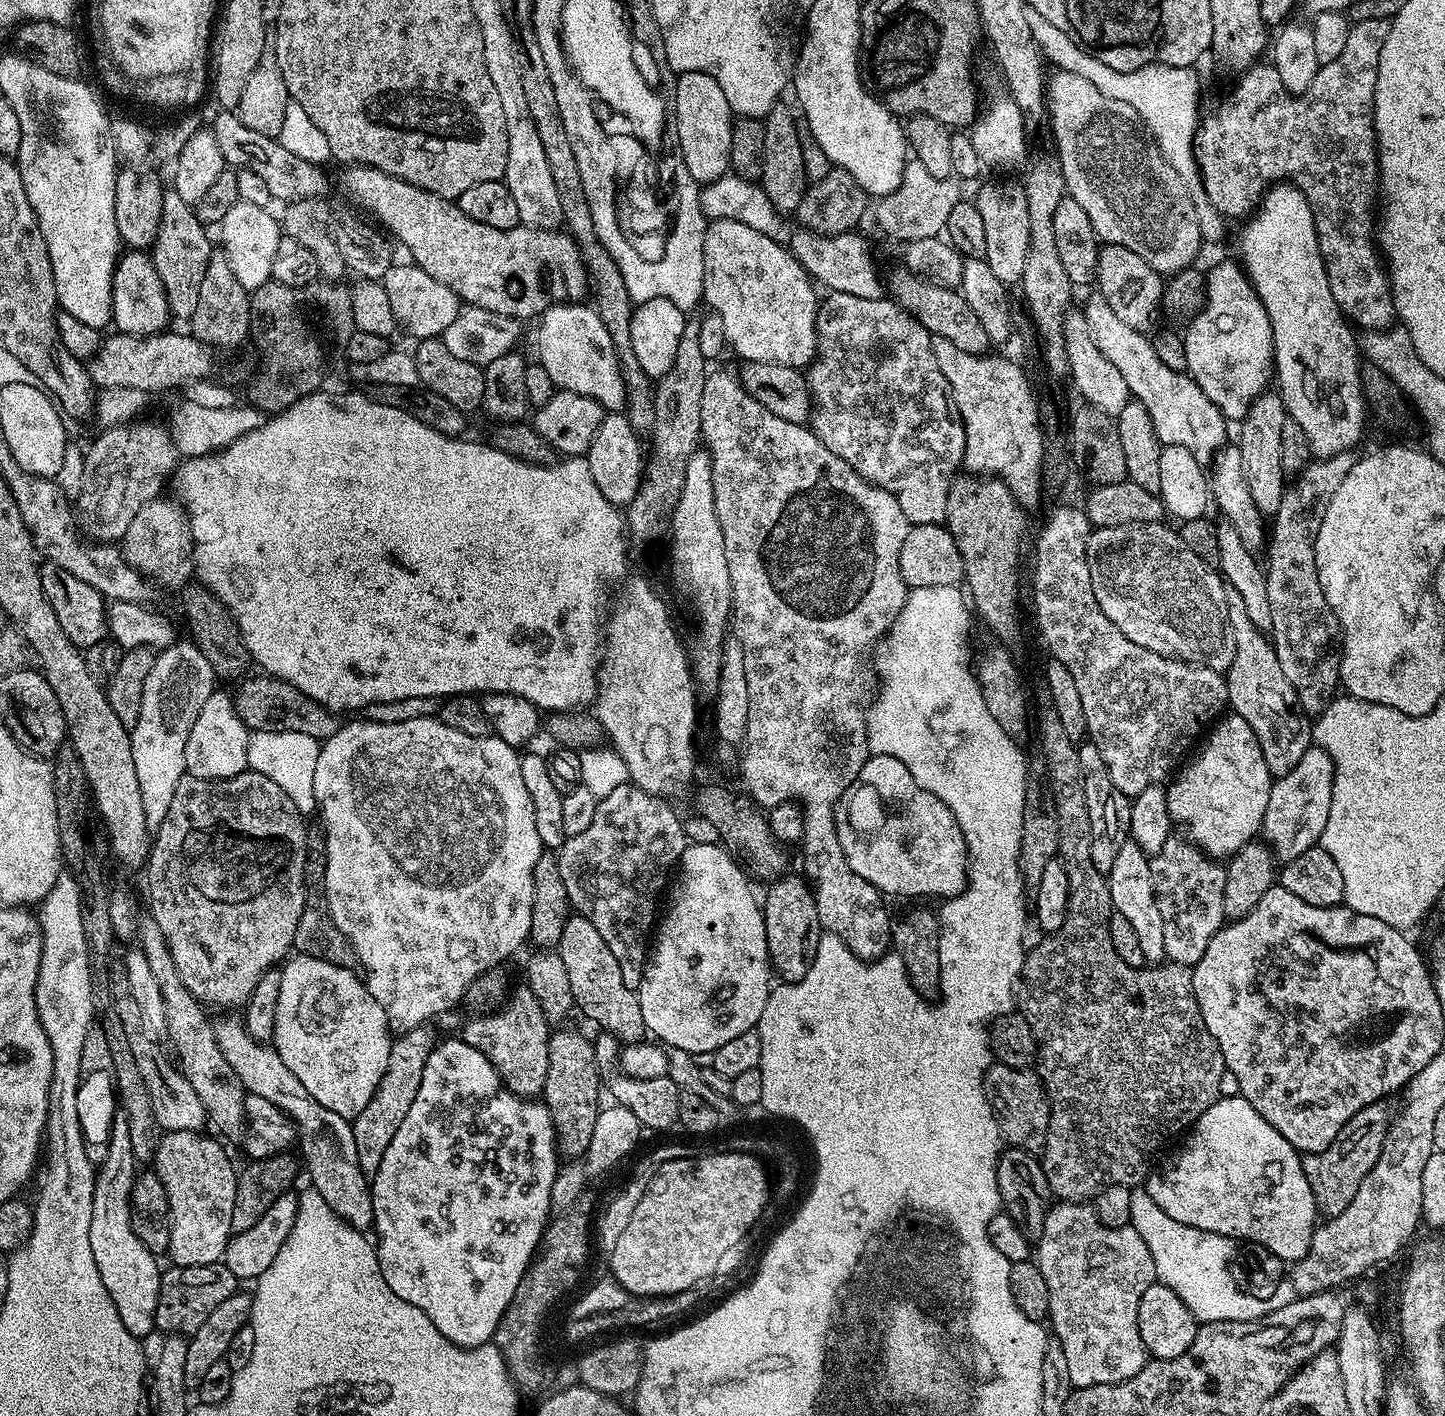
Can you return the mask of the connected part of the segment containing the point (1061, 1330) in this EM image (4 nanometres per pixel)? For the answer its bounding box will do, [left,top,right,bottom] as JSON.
[1034,1202,1157,1389]

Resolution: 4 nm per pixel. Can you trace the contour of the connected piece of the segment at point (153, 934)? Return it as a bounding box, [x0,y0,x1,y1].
[138,914,247,1140]

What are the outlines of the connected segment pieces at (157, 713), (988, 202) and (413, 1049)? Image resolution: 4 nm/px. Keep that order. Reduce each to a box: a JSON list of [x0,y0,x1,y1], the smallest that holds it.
[[130,642,218,830],[974,180,1030,285],[352,1023,438,1178]]

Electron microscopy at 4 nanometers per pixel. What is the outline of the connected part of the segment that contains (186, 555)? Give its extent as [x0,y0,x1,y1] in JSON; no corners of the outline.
[122,499,194,590]

